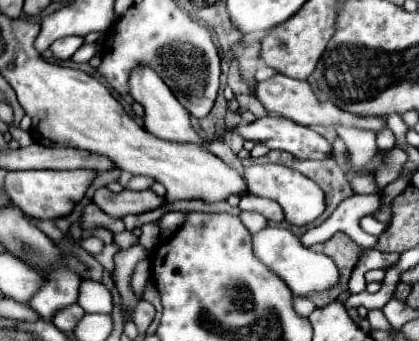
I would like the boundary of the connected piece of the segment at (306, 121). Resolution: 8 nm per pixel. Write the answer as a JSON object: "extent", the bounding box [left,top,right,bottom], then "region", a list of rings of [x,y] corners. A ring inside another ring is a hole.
{"extent":[256,74,384,132],"region":[[[276,74],[276,76],[260,82],[256,86],[256,98],[266,108],[268,114],[276,114],[276,116],[294,120],[296,124],[302,124],[302,126],[314,126],[314,124],[336,126],[336,124],[344,124],[344,126],[356,126],[356,128],[374,130],[374,132],[380,132],[384,128],[384,118],[362,118],[362,116],[352,116],[350,112],[340,112],[336,106],[328,104],[328,100],[320,102],[306,80],[294,80],[294,78],[288,78],[284,74]]]}

